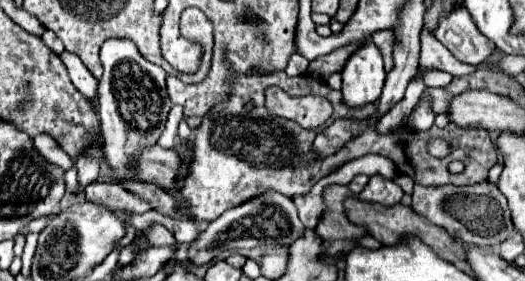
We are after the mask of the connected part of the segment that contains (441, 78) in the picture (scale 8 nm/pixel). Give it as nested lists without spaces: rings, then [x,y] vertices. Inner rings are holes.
[[[429,70],[427,74],[423,74],[423,80],[429,84],[429,86],[435,86],[435,88],[443,88],[445,84],[451,82],[451,74],[449,72],[443,72],[443,70]]]

